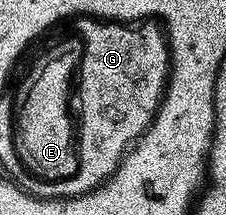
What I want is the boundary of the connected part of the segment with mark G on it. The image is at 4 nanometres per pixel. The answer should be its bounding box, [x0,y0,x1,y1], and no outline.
[38,16,169,199]

